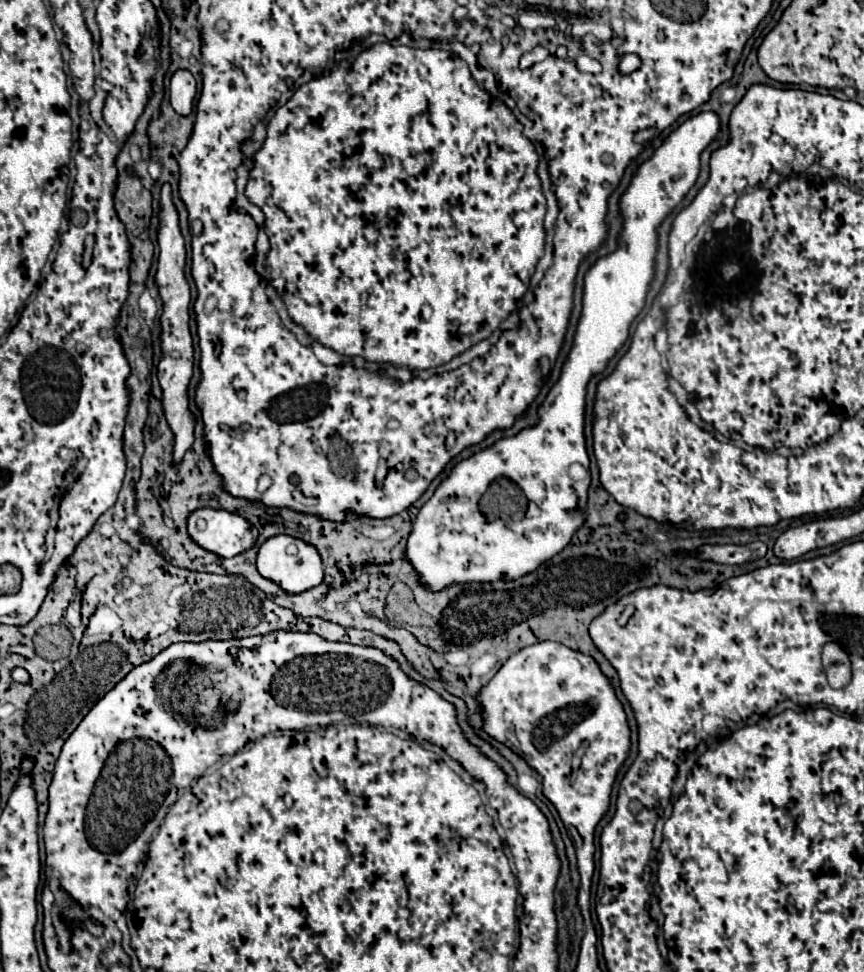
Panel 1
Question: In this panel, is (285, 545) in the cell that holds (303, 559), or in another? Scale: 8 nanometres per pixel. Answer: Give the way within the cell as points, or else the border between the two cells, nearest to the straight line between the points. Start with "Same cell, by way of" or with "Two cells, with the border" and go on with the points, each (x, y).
Same cell, by way of (300, 545)

